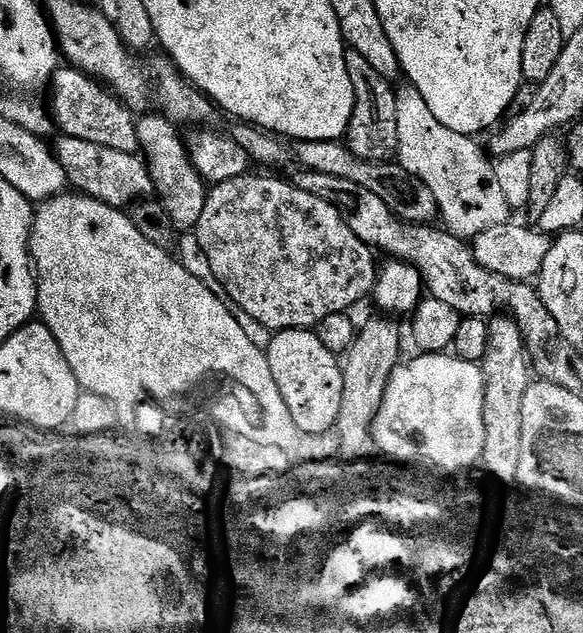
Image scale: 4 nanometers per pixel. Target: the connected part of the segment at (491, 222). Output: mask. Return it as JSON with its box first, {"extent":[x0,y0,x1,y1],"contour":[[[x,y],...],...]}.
{"extent":[392,84,512,240],"contour":[[[413,84],[399,85],[392,98],[392,113],[396,116],[398,128],[398,153],[396,161],[403,166],[412,176],[420,176],[438,201],[438,213],[441,225],[450,234],[463,240],[473,240],[479,234],[483,234],[488,228],[500,226],[512,218],[512,208],[504,196],[504,188],[500,185],[500,176],[495,159],[485,149],[478,147],[479,139],[469,134],[454,132],[452,128],[446,128],[432,116],[432,108],[424,100],[424,96]]]}

